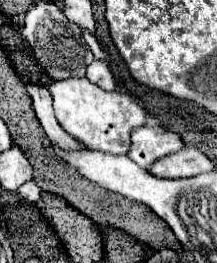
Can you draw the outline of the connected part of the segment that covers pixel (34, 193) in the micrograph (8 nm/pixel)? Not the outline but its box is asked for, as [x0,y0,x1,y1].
[19,181,41,203]

